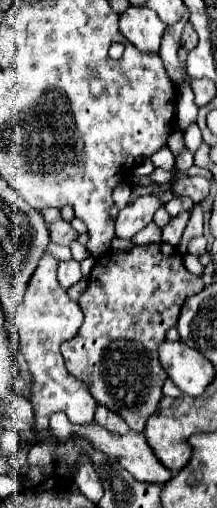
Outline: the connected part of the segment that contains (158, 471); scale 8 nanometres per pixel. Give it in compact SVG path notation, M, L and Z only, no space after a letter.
M96 424L74 430L84 432L84 436L96 444L96 448L104 448L104 452L108 452L108 456L126 468L138 482L164 486L172 478L172 472L156 458L144 434L130 430L126 436L108 436L108 432L100 432Z

